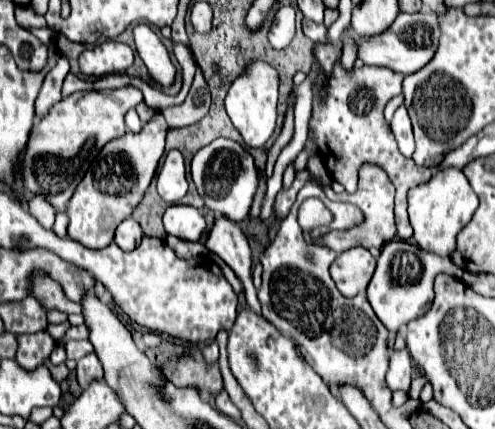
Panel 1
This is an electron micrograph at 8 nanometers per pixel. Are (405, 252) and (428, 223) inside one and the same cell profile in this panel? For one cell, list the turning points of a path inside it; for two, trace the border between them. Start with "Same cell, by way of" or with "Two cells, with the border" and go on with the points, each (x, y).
Two cells, with the border (412, 240), (412, 242), (414, 242), (415, 245), (418, 245), (423, 251), (431, 252), (432, 254), (441, 257), (451, 257)

